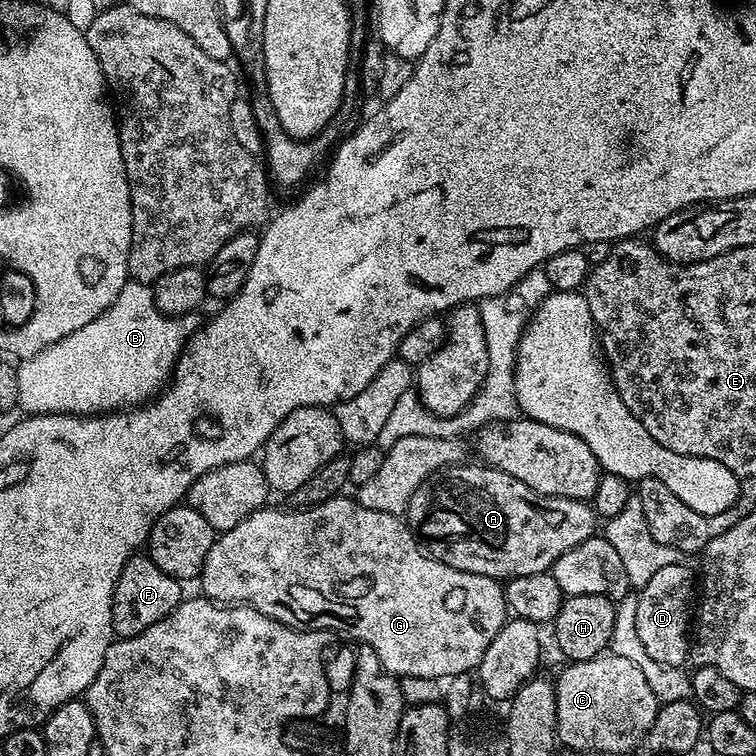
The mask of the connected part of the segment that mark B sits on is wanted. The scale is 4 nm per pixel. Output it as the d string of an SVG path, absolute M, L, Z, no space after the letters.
M128 279L126 286L122 286L122 294L118 294L118 298L114 298L112 305L98 314L94 322L86 322L82 330L74 330L74 334L19 361L19 407L25 408L23 411L28 414L70 412L74 416L91 416L151 401L171 377L184 343L201 327L202 320L198 317L196 312L187 312L185 316L168 316L160 312L154 302L151 287L141 280Z

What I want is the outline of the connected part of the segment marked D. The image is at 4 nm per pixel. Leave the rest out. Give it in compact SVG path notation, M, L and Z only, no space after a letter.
M681 562L674 566L666 566L646 582L644 588L639 589L636 596L636 629L646 648L646 654L654 658L654 662L666 662L667 664L683 665L690 656L690 613L694 608L694 572Z

